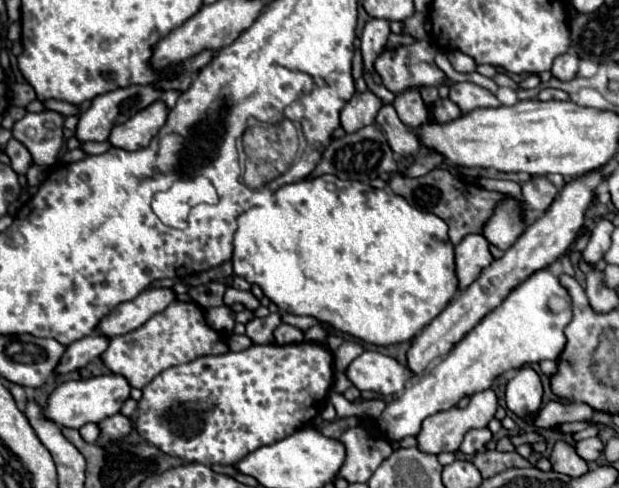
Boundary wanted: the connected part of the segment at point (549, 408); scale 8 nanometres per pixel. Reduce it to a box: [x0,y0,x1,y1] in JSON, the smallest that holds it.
[533,401,593,427]

